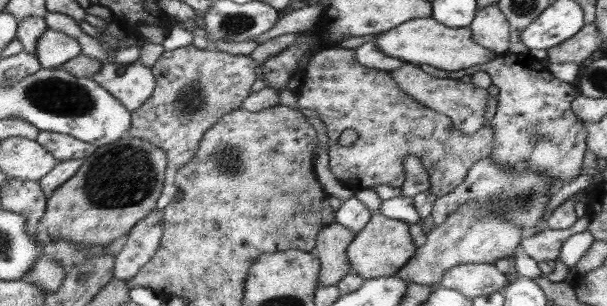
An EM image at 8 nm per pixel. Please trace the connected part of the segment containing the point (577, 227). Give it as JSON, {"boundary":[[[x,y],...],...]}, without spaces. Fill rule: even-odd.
{"boundary":[[[590,215],[577,218],[576,223],[568,229],[552,229],[545,227],[536,235],[530,235],[521,239],[523,252],[529,255],[535,262],[556,260],[559,257],[562,244],[570,235],[588,229]]]}

